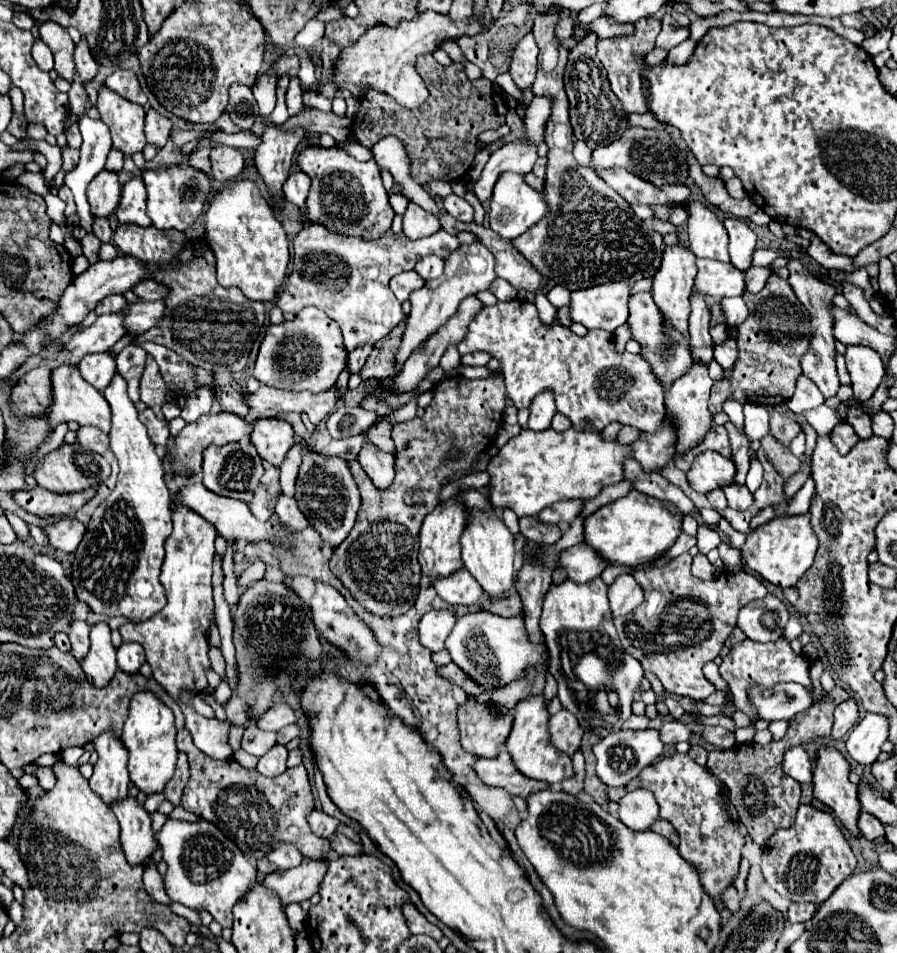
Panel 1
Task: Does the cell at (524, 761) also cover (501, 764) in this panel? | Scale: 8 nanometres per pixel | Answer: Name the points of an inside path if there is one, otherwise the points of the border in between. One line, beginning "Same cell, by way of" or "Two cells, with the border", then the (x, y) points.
Two cells, with the border (505, 748), (509, 751), (515, 768), (522, 772), (523, 776), (531, 778), (531, 780), (546, 782), (551, 788)

